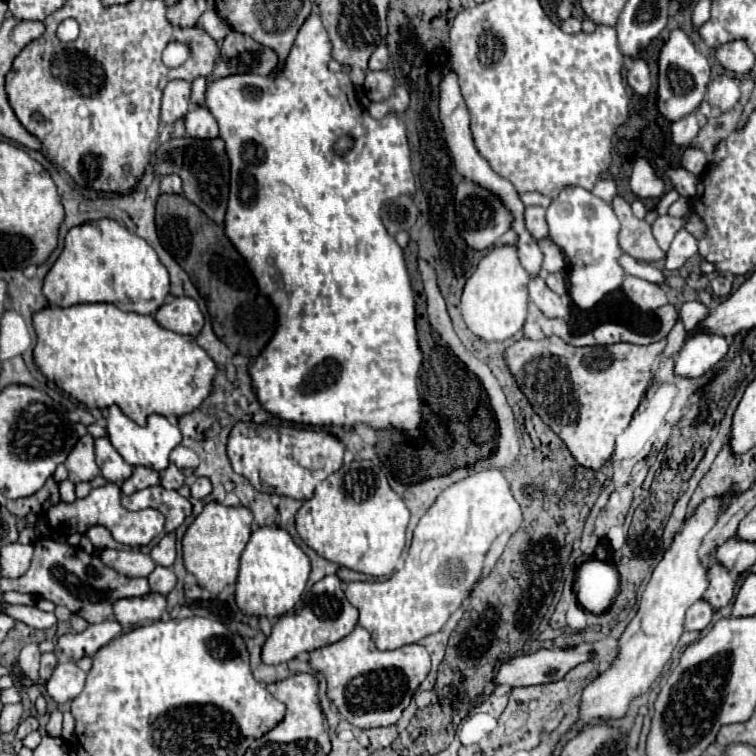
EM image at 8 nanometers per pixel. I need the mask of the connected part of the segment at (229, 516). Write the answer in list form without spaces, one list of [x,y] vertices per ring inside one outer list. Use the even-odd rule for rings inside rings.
[[[208,503],[204,511],[194,519],[182,539],[182,553],[186,571],[192,573],[202,589],[210,593],[220,593],[226,585],[236,583],[238,561],[250,539],[252,531],[252,513],[246,507],[226,507],[222,503]]]

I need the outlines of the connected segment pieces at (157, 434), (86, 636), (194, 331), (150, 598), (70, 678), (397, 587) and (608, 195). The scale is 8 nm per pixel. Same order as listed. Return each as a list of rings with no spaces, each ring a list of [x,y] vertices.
[[[112,405],[108,409],[106,421],[108,421],[106,431],[108,431],[110,443],[126,459],[126,463],[130,463],[134,467],[136,465],[142,465],[142,467],[150,467],[154,471],[164,471],[170,465],[170,461],[168,461],[170,451],[176,445],[180,445],[180,441],[182,441],[180,429],[170,419],[166,419],[162,415],[150,415],[148,425],[146,427],[140,427],[136,421],[132,421],[130,417],[126,417],[118,405]]]
[[[106,619],[102,623],[94,623],[94,625],[88,625],[86,631],[82,633],[68,633],[68,635],[62,635],[58,639],[58,647],[60,651],[78,661],[82,659],[84,655],[94,655],[100,647],[108,645],[112,639],[116,639],[118,635],[122,633],[122,627],[116,619]]]
[[[174,297],[156,311],[156,321],[174,333],[196,337],[204,325],[204,315],[194,299]]]
[[[150,591],[142,597],[120,599],[114,605],[116,619],[122,625],[142,625],[142,623],[158,621],[164,611],[166,611],[166,597],[158,595],[154,591]]]
[[[66,661],[58,663],[58,667],[54,669],[52,677],[46,683],[46,689],[56,703],[66,703],[80,695],[84,683],[86,683],[86,671],[82,671],[74,661]]]
[[[496,467],[482,469],[450,487],[446,487],[434,505],[424,513],[420,523],[414,529],[414,539],[408,551],[408,559],[400,571],[396,571],[386,581],[354,581],[346,587],[346,599],[360,611],[360,625],[368,629],[372,641],[380,651],[398,649],[420,639],[438,633],[448,617],[462,605],[464,597],[472,591],[476,581],[482,575],[484,555],[490,549],[490,543],[502,531],[516,531],[522,523],[522,511],[518,501],[512,495],[512,487],[504,473]]]
[[[598,179],[598,183],[594,185],[592,193],[594,193],[596,197],[600,197],[600,199],[604,199],[604,201],[610,203],[612,197],[616,195],[616,185],[614,185],[614,181],[610,181],[610,179]]]

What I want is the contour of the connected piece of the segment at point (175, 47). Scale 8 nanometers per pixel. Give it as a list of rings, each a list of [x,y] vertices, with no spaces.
[[[170,43],[166,49],[164,49],[164,63],[166,67],[180,67],[188,57],[188,49],[186,45],[182,43]]]

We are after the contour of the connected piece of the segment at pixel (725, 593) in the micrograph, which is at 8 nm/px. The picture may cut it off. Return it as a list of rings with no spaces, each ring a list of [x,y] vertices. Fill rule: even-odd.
[[[714,563],[708,571],[708,579],[710,579],[710,587],[704,593],[704,599],[708,599],[714,609],[728,605],[734,595],[734,585],[736,585],[730,569],[722,563]]]

